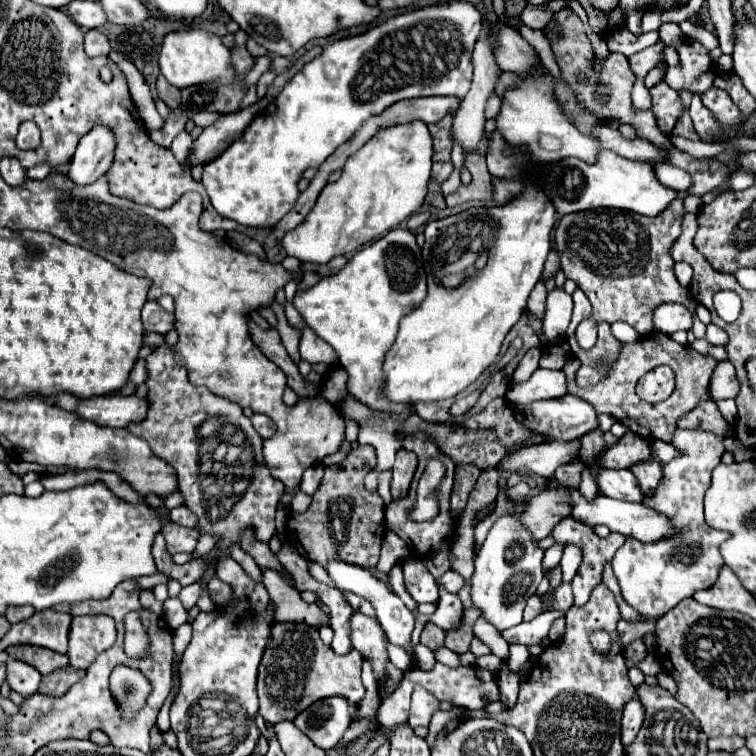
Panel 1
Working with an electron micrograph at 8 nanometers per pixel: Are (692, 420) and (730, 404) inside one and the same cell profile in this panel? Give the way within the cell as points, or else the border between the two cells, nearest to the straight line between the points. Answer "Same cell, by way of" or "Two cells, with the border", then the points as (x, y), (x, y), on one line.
Two cells, with the border (717, 402), (717, 406), (720, 410), (720, 413), (724, 416), (724, 419), (726, 419), (726, 421), (728, 421), (728, 423), (731, 425)

